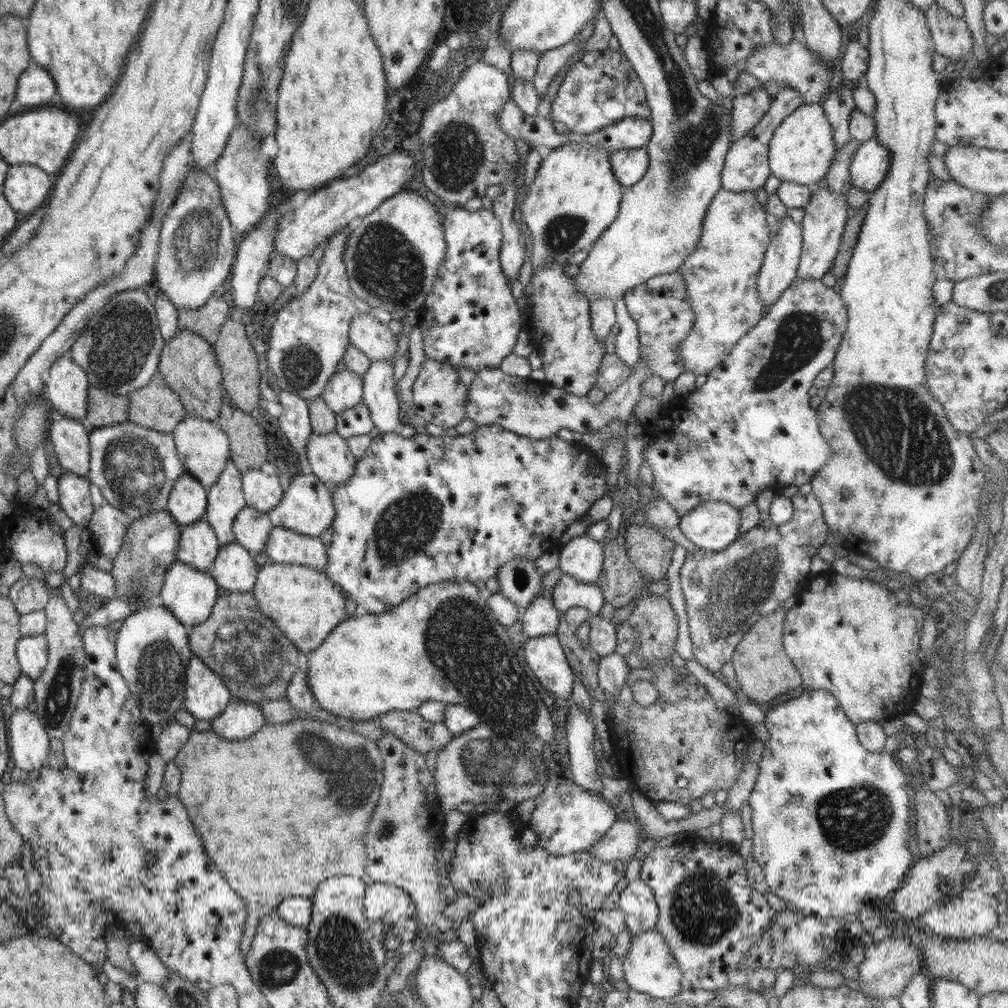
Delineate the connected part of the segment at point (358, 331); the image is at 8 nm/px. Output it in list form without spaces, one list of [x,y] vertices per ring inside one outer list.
[[[357,314],[349,326],[350,343],[359,348],[370,360],[391,360],[397,351],[397,338],[387,324],[376,320],[371,314]]]

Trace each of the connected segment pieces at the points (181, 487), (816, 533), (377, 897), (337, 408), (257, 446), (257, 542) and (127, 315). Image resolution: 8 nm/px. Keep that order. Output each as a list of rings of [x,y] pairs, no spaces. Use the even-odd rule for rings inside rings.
[[[185,472],[171,490],[166,510],[182,527],[203,519],[207,505],[207,489]]]
[[[798,492],[795,494],[793,501],[793,517],[786,524],[774,525],[769,523],[766,526],[756,525],[755,527],[750,528],[750,530],[747,530],[741,537],[738,537],[729,547],[723,548],[721,551],[707,551],[703,548],[696,548],[695,552],[687,554],[685,562],[680,569],[680,586],[682,587],[682,593],[684,593],[684,600],[686,601],[688,627],[690,627],[689,632],[690,639],[692,640],[694,657],[700,665],[705,666],[720,680],[724,680],[724,676],[721,674],[722,665],[731,660],[734,655],[734,650],[736,650],[736,646],[738,646],[740,640],[742,640],[748,630],[758,623],[758,620],[762,619],[762,616],[766,616],[766,614],[776,611],[782,606],[785,600],[793,595],[797,595],[801,584],[805,581],[806,576],[810,572],[813,556],[816,555],[819,552],[820,547],[824,545],[824,541],[830,531],[830,528],[823,517],[821,502],[817,499],[817,496],[814,496],[813,492],[806,495],[802,495]]]
[[[381,882],[368,884],[365,888],[363,911],[374,938],[387,950],[398,951],[404,942],[414,941],[419,934],[417,908],[414,901],[409,894],[393,884]]]
[[[351,370],[336,371],[326,383],[321,397],[336,415],[344,410],[354,408],[362,401],[363,379]]]
[[[224,392],[219,418],[215,421],[227,434],[230,442],[230,460],[242,473],[260,468],[266,457],[266,434],[258,419],[240,410]]]
[[[246,506],[236,515],[233,522],[235,542],[256,555],[265,549],[273,528],[268,513]]]
[[[125,290],[112,297],[82,331],[69,352],[71,359],[83,368],[88,383],[109,393],[127,396],[140,389],[159,372],[160,355],[165,345],[159,331],[154,305],[145,291]]]

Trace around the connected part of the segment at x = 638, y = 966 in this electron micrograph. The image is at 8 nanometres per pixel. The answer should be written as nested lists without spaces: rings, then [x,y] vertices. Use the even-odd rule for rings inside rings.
[[[655,928],[634,935],[630,942],[629,951],[622,960],[623,978],[635,991],[661,1000],[670,1000],[673,996],[680,994],[683,977],[681,968],[672,956],[667,942]]]

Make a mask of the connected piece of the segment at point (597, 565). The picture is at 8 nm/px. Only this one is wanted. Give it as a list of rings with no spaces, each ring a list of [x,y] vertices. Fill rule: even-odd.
[[[584,534],[572,538],[560,549],[557,566],[579,582],[596,583],[603,564],[603,544]]]

